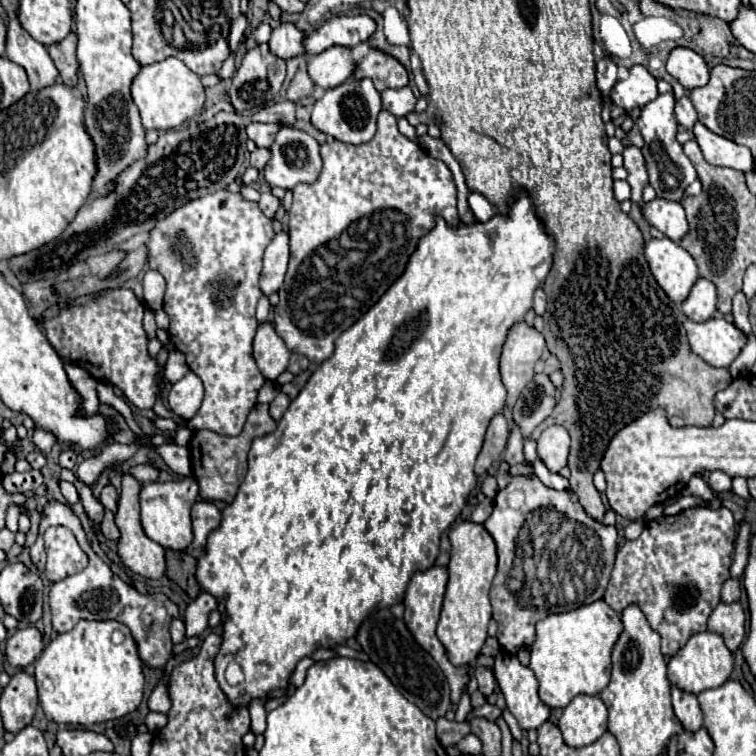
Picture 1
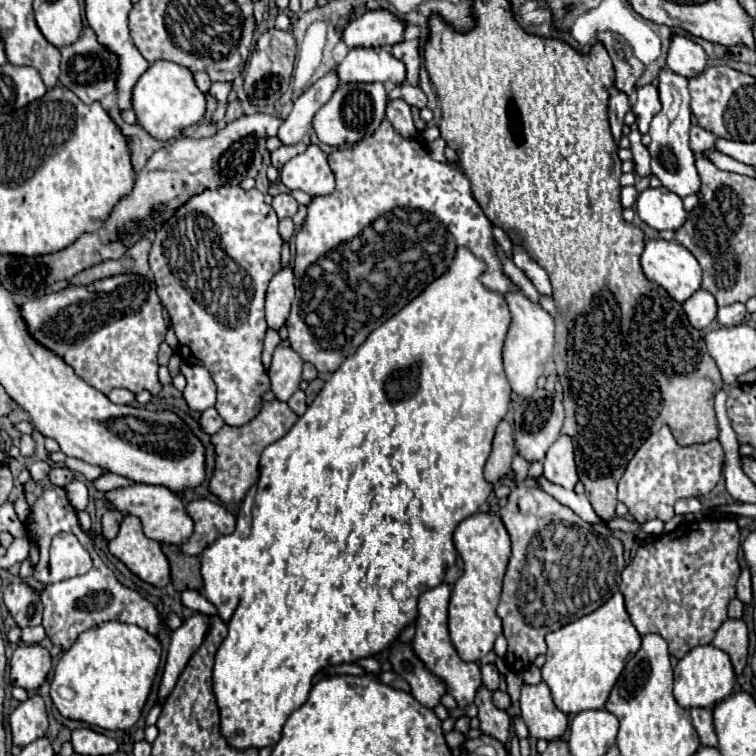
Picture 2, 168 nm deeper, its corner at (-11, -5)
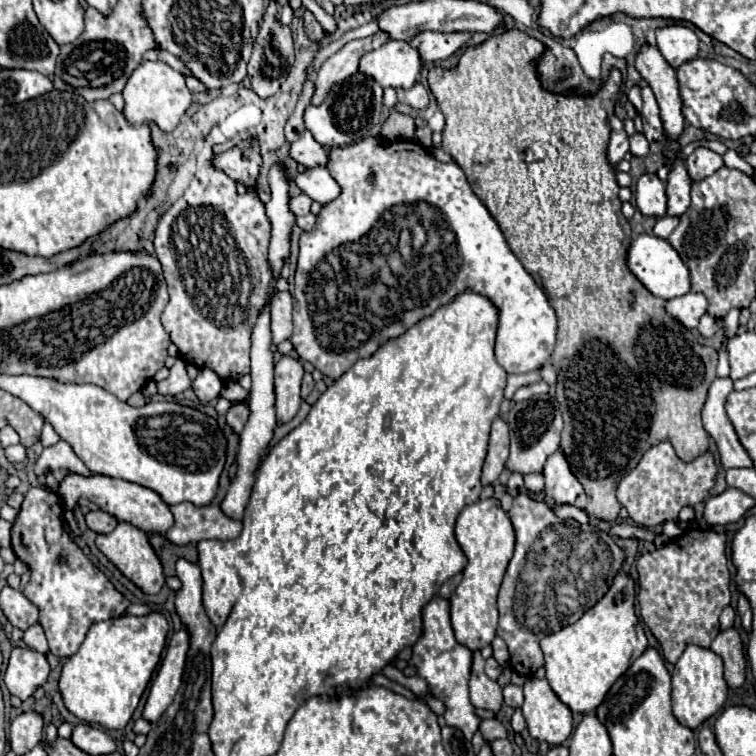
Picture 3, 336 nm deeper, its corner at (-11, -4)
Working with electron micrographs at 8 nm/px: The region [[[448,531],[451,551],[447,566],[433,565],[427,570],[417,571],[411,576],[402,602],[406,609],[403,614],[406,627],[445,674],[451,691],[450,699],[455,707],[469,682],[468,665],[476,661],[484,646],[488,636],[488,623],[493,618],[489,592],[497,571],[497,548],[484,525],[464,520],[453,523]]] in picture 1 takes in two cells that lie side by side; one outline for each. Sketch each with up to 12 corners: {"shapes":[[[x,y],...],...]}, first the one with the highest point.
{"shapes":[[[484,525],[448,531],[436,634],[450,663],[476,661],[493,618],[497,548]],[[447,566],[411,576],[403,620],[445,674],[455,707],[468,685],[467,666],[450,663],[436,634]]]}

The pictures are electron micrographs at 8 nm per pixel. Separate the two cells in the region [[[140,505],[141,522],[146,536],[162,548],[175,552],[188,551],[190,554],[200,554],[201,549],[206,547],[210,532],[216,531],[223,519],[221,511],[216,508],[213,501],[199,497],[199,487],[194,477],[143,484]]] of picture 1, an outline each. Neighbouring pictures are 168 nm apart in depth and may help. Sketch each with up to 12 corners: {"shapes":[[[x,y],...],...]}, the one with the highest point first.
{"shapes":[[[194,477],[143,484],[141,522],[151,540],[188,551]],[[213,501],[192,506],[194,538],[188,552],[198,555],[223,515]]]}

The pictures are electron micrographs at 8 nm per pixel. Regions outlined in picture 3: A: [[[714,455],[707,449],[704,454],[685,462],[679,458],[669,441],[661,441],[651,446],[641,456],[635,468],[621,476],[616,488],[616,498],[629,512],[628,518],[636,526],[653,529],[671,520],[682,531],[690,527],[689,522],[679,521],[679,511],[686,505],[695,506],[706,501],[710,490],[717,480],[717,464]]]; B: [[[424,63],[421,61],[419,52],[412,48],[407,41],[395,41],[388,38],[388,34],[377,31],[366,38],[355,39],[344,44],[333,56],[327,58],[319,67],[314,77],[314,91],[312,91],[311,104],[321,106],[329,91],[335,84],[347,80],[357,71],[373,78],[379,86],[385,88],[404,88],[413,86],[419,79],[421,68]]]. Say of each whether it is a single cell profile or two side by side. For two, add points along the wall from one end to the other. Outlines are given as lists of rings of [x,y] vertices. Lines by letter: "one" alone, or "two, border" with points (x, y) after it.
A: one
B: two, border (390, 39), (378, 47), (367, 51), (358, 60), (358, 70)

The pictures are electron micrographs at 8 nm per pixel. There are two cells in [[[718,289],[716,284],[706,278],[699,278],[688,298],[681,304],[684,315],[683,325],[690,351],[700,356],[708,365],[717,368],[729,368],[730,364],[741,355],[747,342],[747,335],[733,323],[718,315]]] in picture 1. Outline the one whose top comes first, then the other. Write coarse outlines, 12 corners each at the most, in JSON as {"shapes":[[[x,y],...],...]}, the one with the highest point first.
{"shapes":[[[699,278],[680,309],[702,323],[718,316],[718,289]],[[720,315],[684,318],[690,351],[729,368],[747,335]]]}

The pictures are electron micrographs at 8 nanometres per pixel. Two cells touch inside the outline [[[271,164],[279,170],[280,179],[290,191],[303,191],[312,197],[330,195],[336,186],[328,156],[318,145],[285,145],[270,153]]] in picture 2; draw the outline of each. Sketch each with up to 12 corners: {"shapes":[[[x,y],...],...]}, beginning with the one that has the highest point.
{"shapes":[[[303,141],[283,144],[270,153],[273,167],[281,170],[308,146]],[[310,144],[279,170],[290,191],[312,197],[336,186],[328,156]]]}

